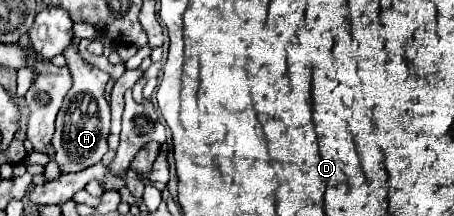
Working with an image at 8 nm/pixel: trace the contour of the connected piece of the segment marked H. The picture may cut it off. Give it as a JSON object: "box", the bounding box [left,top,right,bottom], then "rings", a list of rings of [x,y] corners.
{"box":[51,45,111,173],"rings":[[[73,45],[65,51],[65,59],[73,75],[73,87],[65,95],[63,107],[57,113],[57,129],[51,139],[51,145],[55,149],[53,159],[57,161],[61,173],[77,173],[91,165],[97,165],[109,149],[107,137],[109,137],[111,117],[109,117],[109,105],[105,101],[105,85],[109,81],[109,75],[85,63]]]}

